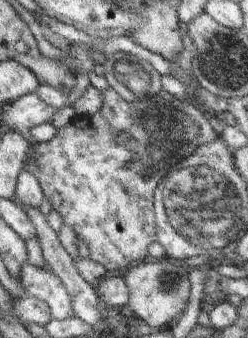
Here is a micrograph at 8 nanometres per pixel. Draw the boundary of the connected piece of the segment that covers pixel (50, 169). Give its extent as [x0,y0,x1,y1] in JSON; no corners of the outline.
[23,88,221,274]

